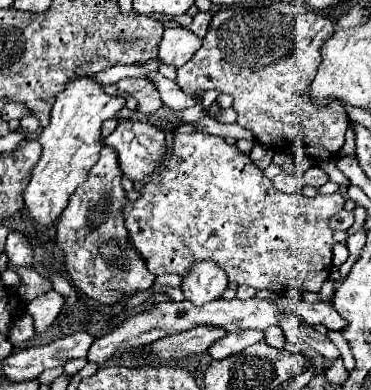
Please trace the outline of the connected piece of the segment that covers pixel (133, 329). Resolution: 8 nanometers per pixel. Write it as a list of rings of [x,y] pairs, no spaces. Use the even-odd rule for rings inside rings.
[[[285,296],[283,300],[277,300],[277,302],[259,300],[259,298],[251,298],[251,300],[237,300],[237,298],[233,298],[233,300],[213,300],[211,304],[203,304],[203,306],[195,306],[187,300],[183,300],[183,302],[159,302],[149,312],[141,312],[141,314],[131,316],[131,320],[125,320],[111,334],[95,340],[93,346],[89,348],[87,360],[93,362],[93,364],[103,364],[105,360],[109,360],[119,350],[135,350],[135,348],[151,344],[159,338],[173,336],[173,334],[179,334],[179,332],[185,332],[185,330],[191,330],[191,328],[197,328],[197,326],[213,326],[213,328],[219,326],[219,328],[225,328],[225,332],[241,332],[241,330],[251,330],[251,328],[267,330],[269,326],[277,324],[279,314],[285,312],[285,310],[297,312],[311,326],[323,324],[327,330],[339,330],[339,332],[347,326],[347,320],[341,318],[331,304],[323,304],[323,302],[307,304],[307,302],[297,302],[295,298],[289,298],[289,296]]]

